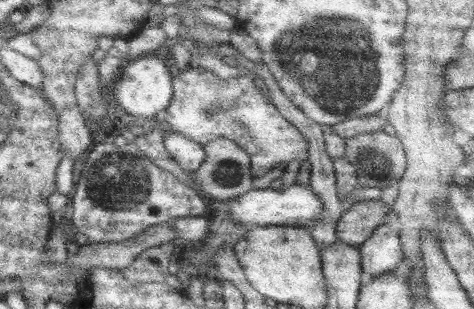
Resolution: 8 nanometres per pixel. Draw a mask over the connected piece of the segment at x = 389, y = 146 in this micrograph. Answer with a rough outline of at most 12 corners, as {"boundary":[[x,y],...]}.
{"boundary":[[383,130],[347,139],[344,156],[362,187],[401,179],[400,139]]}

